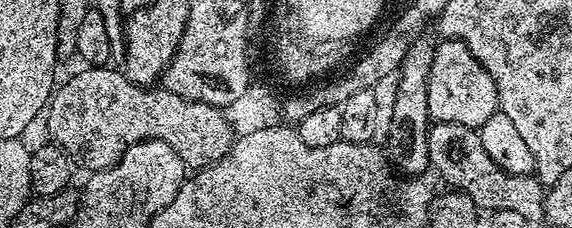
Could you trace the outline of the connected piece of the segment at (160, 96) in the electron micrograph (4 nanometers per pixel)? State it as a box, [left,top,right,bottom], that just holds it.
[48,66,235,173]

